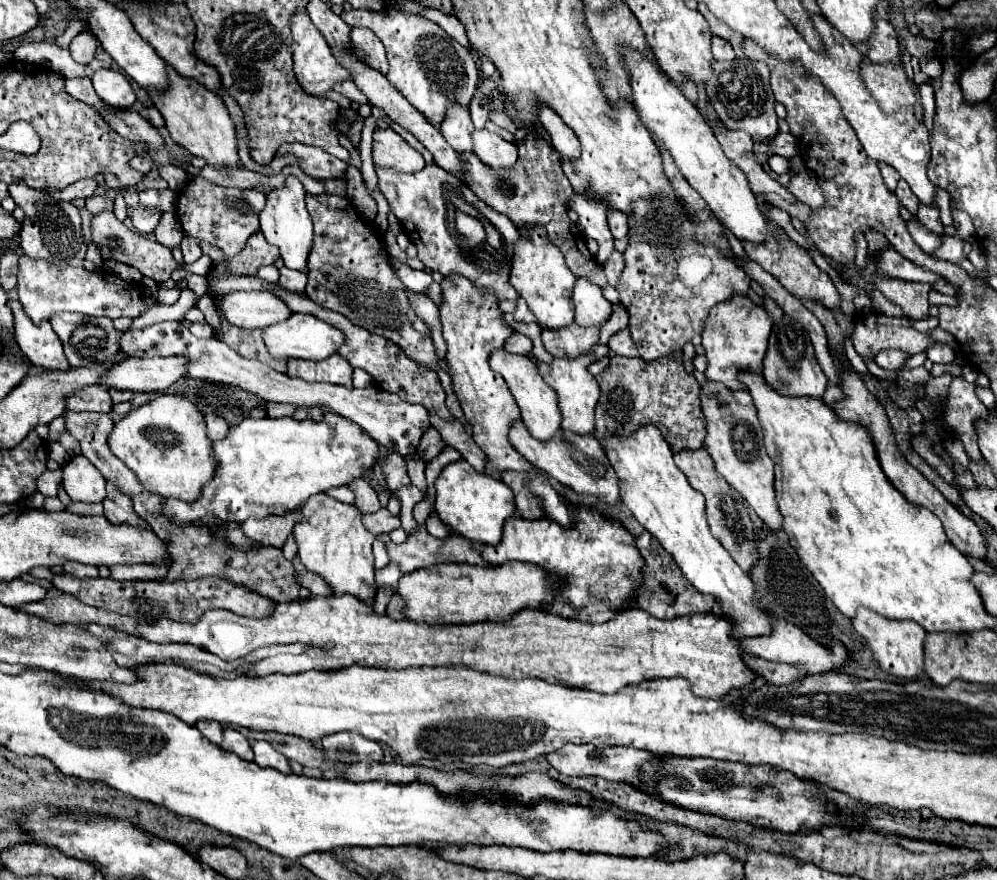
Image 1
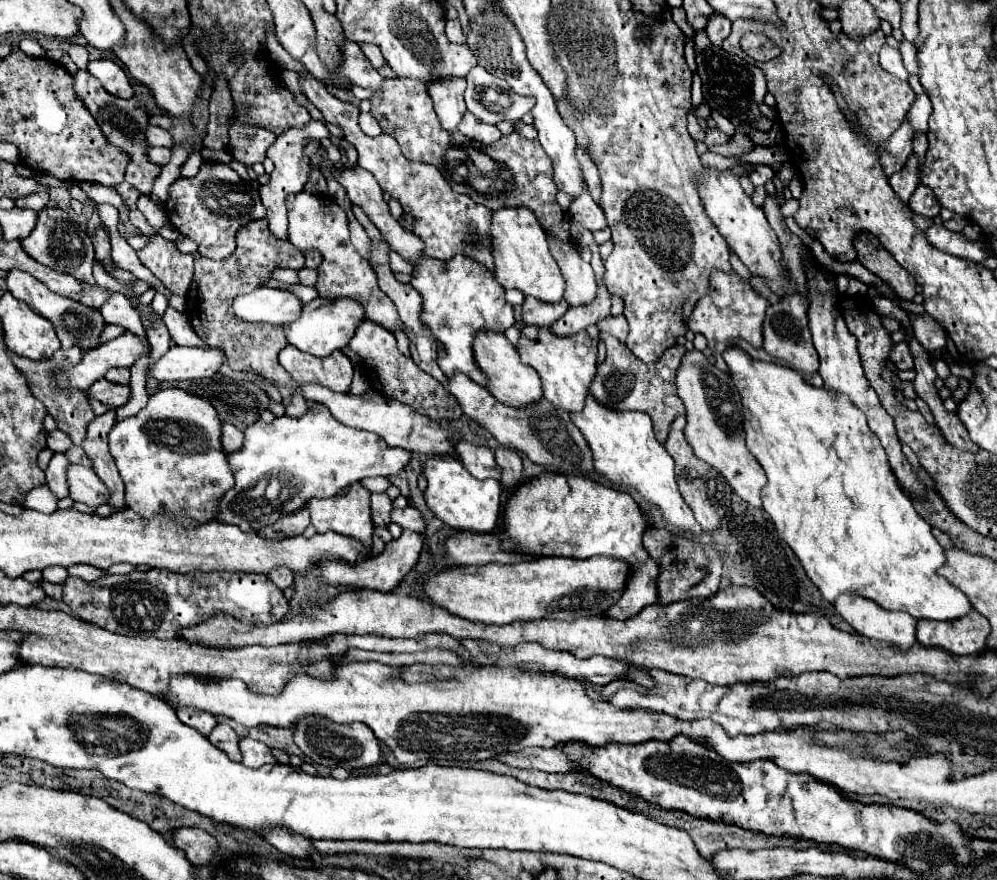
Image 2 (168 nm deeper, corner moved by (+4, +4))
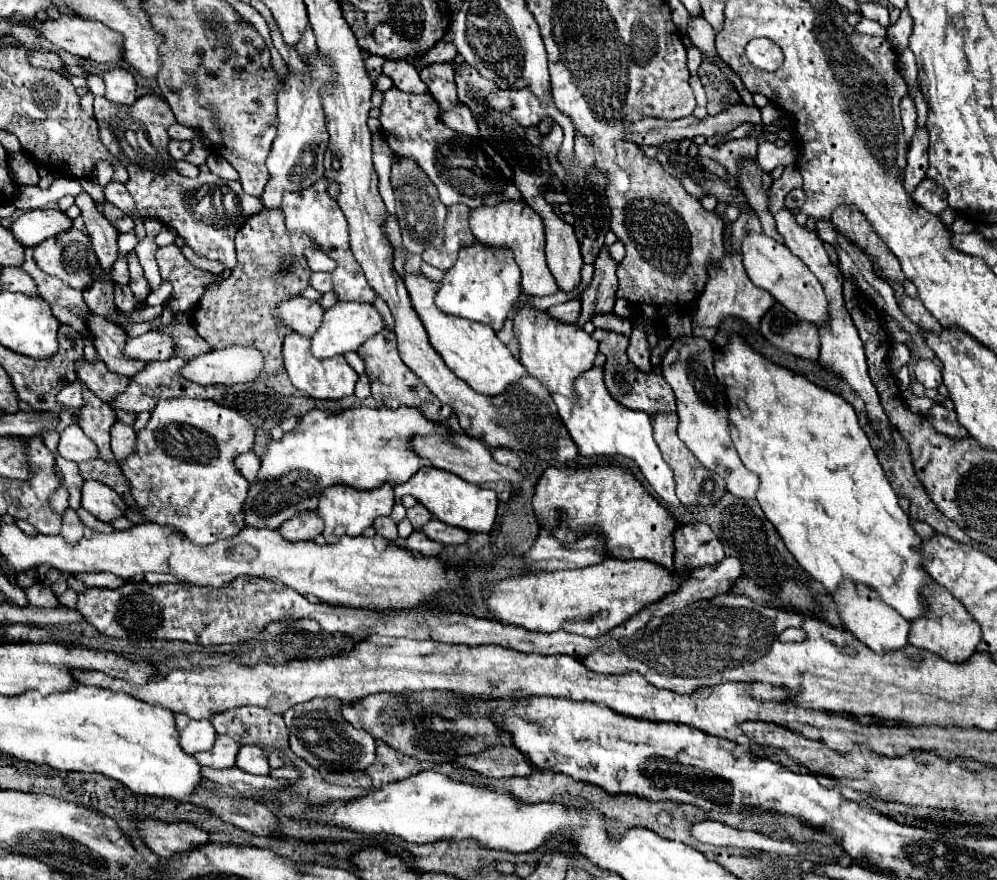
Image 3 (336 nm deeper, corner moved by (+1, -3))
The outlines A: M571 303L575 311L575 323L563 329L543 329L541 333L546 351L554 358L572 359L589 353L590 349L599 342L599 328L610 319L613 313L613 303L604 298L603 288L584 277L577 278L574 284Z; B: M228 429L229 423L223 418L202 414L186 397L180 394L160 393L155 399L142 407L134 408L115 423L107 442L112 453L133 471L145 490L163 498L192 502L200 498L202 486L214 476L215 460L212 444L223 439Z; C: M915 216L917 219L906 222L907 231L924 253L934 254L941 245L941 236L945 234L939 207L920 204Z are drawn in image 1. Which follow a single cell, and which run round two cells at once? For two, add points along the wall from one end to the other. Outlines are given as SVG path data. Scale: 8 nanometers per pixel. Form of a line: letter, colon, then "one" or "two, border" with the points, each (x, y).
A: two, border (575, 323), (585, 327), (595, 326), (598, 328)
B: two, border (203, 414), (206, 433), (213, 441)
C: two, border (916, 220), (928, 230), (940, 236)

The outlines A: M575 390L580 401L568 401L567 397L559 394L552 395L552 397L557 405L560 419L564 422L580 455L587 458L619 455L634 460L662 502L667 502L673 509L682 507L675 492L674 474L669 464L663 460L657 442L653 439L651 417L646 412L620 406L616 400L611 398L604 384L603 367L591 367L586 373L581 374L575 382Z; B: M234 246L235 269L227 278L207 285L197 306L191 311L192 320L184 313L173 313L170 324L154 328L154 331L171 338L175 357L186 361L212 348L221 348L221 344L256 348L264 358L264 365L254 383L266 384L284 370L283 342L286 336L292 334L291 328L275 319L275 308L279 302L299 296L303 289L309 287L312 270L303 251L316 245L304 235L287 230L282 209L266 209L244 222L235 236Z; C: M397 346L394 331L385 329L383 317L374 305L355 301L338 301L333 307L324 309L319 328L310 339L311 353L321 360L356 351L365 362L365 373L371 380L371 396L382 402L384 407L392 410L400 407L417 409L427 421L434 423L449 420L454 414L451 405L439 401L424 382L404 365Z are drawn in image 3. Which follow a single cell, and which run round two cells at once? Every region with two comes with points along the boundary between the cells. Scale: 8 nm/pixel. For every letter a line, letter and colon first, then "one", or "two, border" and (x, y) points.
A: one
B: two, border (191, 320), (195, 332), (211, 349)
C: two, border (384, 329), (371, 335), (356, 351)

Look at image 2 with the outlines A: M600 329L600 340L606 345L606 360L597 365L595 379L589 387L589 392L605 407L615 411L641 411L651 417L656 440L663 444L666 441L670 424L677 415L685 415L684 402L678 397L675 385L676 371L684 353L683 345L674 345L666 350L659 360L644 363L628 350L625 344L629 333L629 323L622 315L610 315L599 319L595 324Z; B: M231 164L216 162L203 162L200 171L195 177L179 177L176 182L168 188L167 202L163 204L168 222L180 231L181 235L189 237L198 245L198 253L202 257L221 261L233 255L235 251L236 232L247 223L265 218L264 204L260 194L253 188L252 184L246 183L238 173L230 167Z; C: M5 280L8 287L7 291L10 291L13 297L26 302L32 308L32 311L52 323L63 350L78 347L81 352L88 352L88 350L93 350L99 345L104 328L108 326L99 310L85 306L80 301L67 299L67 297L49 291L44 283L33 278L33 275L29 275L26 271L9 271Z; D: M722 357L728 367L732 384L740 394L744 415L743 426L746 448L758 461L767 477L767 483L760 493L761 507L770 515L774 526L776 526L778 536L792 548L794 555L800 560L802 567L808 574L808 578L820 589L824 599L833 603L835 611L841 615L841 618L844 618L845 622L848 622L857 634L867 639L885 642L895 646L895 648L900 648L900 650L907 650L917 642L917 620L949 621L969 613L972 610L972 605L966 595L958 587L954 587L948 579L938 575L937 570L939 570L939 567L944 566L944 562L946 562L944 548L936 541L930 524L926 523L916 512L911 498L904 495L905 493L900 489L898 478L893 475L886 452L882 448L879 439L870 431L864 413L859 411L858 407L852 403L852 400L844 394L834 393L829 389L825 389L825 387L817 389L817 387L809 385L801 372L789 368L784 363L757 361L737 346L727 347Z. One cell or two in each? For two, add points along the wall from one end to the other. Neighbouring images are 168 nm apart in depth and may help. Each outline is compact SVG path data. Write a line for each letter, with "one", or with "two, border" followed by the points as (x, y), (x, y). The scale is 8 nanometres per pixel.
A: two, border (600, 332), (603, 330), (606, 333), (612, 334), (624, 343)
B: one
C: one
D: two, border (832, 602), (842, 593), (860, 594), (885, 609), (904, 611), (916, 620)

